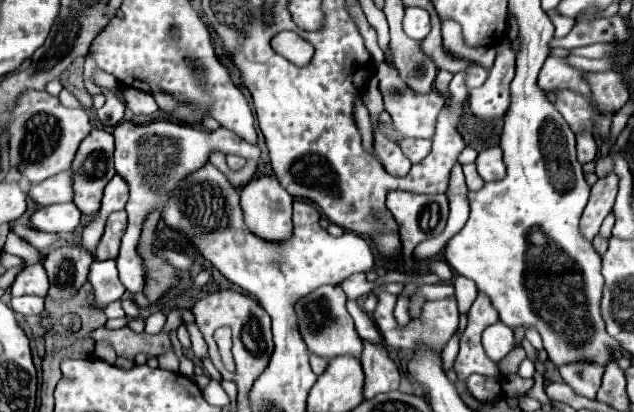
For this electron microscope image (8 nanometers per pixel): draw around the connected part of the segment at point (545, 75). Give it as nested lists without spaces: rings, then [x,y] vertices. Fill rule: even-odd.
[[[548,56],[540,70],[538,84],[544,90],[572,90],[584,98],[588,98],[588,96],[592,98],[592,90],[588,86],[586,72],[570,66],[566,62],[566,58]]]

